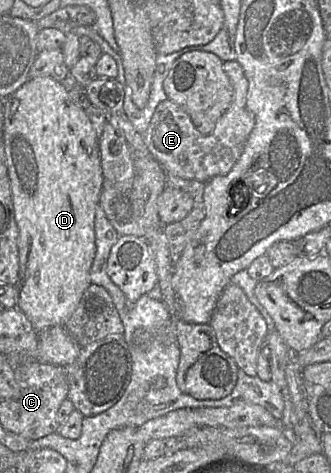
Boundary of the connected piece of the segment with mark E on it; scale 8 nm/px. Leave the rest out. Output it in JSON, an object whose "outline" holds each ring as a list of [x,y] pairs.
{"outline":[[[236,60],[224,61],[223,70],[232,85],[233,99],[209,135],[202,135],[194,126],[189,114],[170,99],[165,99],[156,107],[150,124],[143,134],[143,140],[150,154],[167,174],[206,182],[215,176],[228,174],[242,155],[255,126],[254,115],[246,107],[248,80],[242,66]]]}

